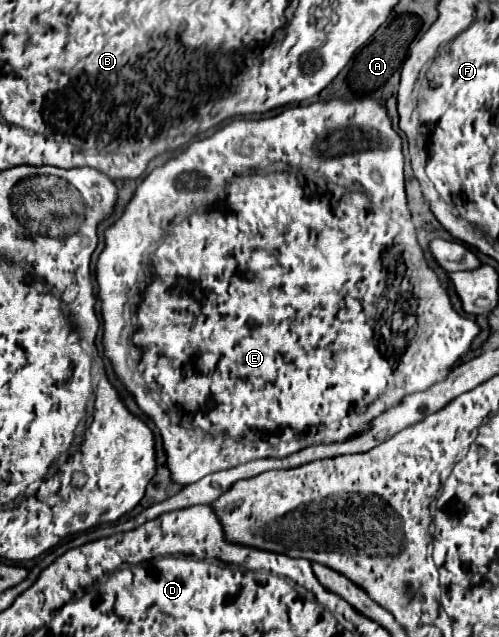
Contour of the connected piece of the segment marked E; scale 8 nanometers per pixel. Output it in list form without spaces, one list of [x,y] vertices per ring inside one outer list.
[[[340,99],[318,101],[304,109],[284,109],[270,119],[230,121],[212,137],[194,141],[182,155],[156,167],[138,185],[124,215],[106,229],[106,249],[98,257],[96,281],[100,289],[104,353],[112,359],[116,375],[136,397],[140,409],[158,427],[172,481],[180,485],[190,485],[210,473],[258,459],[258,451],[262,455],[266,445],[270,445],[266,457],[286,457],[302,447],[332,443],[330,439],[342,441],[356,435],[356,431],[364,431],[372,417],[402,397],[444,379],[452,365],[470,351],[470,343],[480,331],[474,321],[454,311],[446,287],[426,265],[408,213],[402,141],[392,129],[386,109],[376,99],[350,103]]]

